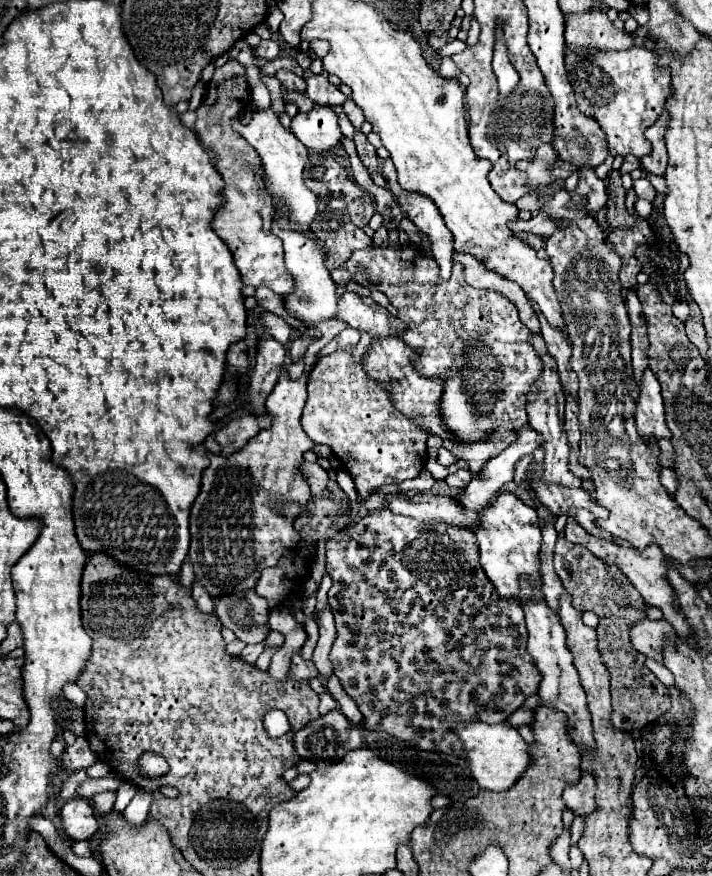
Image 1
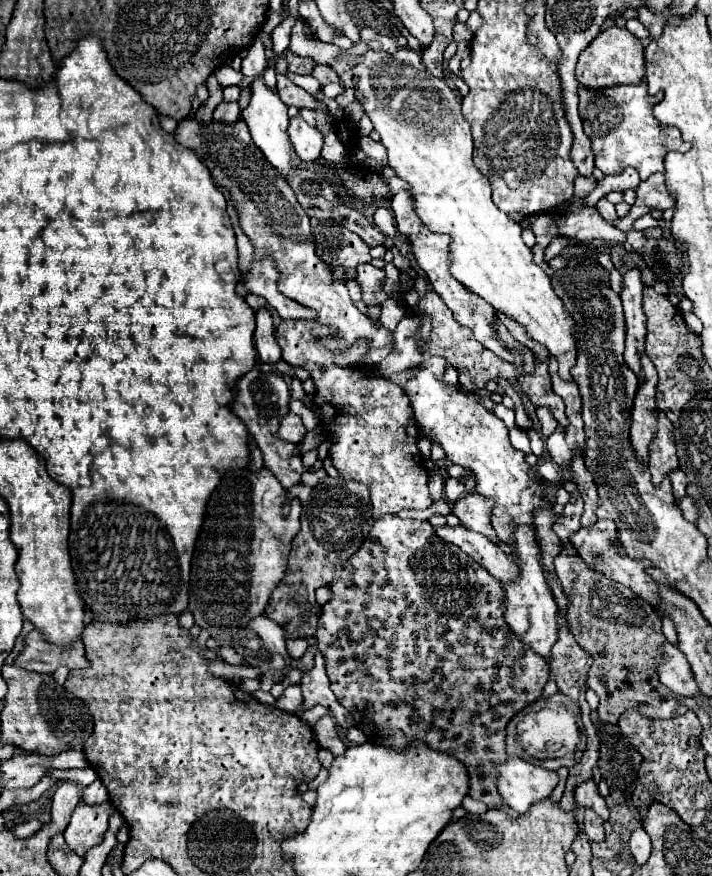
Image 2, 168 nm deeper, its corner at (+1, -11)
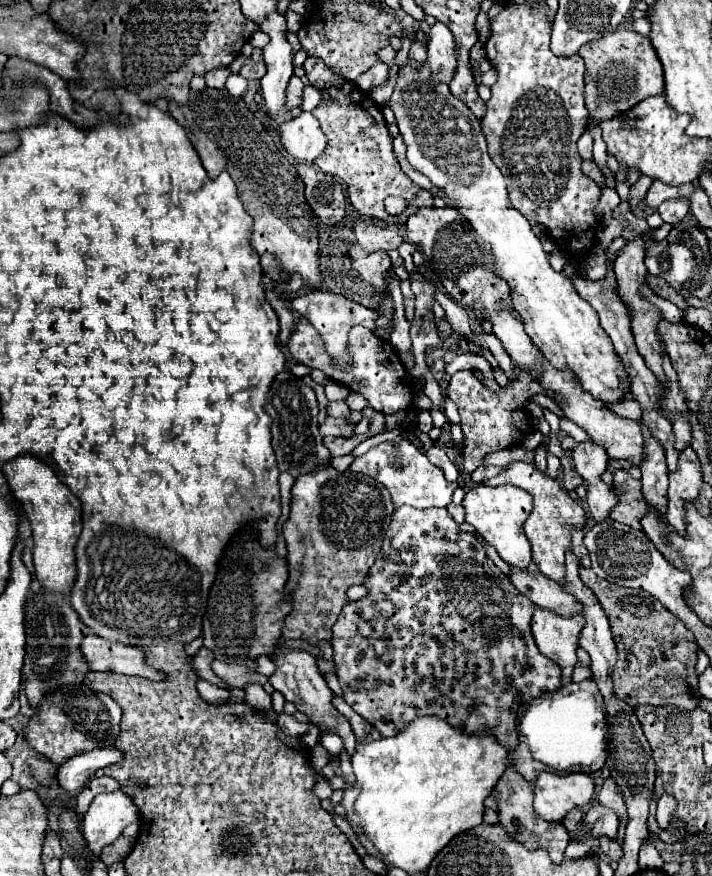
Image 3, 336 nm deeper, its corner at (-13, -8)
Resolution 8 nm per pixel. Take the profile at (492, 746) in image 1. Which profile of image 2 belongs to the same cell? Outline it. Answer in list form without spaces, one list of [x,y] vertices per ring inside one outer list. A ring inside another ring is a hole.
[[[509,758],[497,768],[501,774],[497,778],[499,794],[519,814],[525,814],[533,804],[545,800],[559,784],[557,772],[549,772],[521,758]]]

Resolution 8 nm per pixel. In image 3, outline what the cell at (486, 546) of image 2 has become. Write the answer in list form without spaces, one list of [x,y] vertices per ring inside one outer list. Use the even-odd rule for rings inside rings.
[[[517,569],[509,571],[507,577],[515,585],[515,589],[519,589],[539,607],[559,611],[559,615],[571,615],[571,611],[581,611],[577,601],[567,591],[563,591],[557,581],[551,581],[541,571]]]

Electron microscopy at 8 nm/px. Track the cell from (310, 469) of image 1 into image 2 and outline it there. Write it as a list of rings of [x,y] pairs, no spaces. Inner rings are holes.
[[[259,368],[251,370],[239,380],[237,398],[233,402],[233,412],[243,420],[249,434],[253,436],[257,448],[263,454],[263,464],[269,466],[273,474],[277,474],[277,480],[285,488],[291,488],[297,482],[301,482],[301,474],[307,472],[307,466],[303,466],[301,462],[301,454],[297,454],[297,444],[281,442],[281,438],[277,438],[277,426],[281,426],[281,418],[289,414],[289,404],[291,404],[291,392],[283,376],[277,372],[263,372]]]

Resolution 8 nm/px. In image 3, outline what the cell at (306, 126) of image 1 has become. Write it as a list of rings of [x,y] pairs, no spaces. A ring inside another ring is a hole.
[[[303,111],[299,117],[281,125],[283,147],[299,161],[315,161],[327,147],[327,137],[313,113]]]

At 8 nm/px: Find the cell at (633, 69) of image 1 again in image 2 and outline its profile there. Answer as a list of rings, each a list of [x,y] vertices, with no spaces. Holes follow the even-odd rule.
[[[645,82],[637,86],[613,86],[613,88],[603,88],[603,90],[579,88],[579,114],[583,118],[585,134],[591,140],[595,168],[599,168],[603,174],[621,174],[627,166],[631,166],[639,172],[641,180],[645,180],[655,172],[663,172],[663,160],[667,152],[671,150],[687,152],[691,148],[691,144],[681,140],[681,134],[675,126],[661,126],[659,120],[653,116],[653,106],[661,100],[663,100],[663,94],[649,96]]]

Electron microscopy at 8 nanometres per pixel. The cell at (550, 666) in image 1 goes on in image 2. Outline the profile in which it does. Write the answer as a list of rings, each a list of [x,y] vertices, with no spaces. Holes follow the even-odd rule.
[[[583,782],[577,786],[575,790],[575,802],[583,808],[591,808],[595,814],[599,814],[599,818],[603,822],[609,820],[609,808],[605,804],[605,800],[601,798],[601,794],[597,792],[595,782]]]

